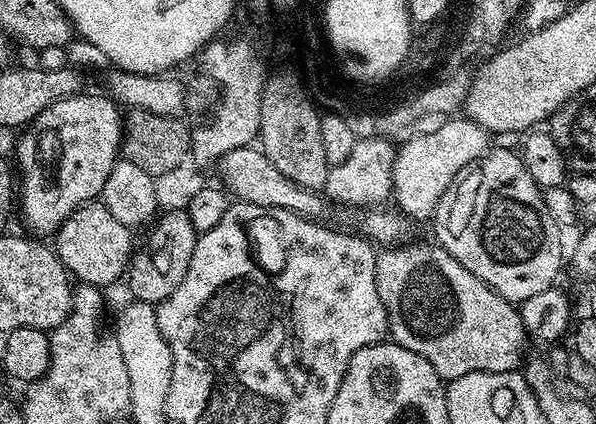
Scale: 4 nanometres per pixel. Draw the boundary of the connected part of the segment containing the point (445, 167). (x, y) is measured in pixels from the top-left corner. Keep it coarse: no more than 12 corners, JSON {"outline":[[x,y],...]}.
{"outline":[[465,115],[394,154],[393,204],[429,218],[491,148]]}

